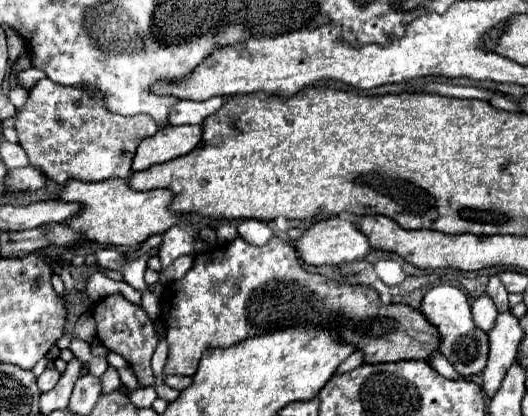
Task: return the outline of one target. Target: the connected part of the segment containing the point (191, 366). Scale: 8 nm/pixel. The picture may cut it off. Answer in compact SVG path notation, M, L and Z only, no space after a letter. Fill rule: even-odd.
M235 236L231 240L235 246L235 252L229 250L229 244L211 248L207 252L195 254L193 268L181 278L181 282L171 282L165 286L161 296L161 318L165 322L165 338L169 342L169 356L163 368L165 376L181 374L181 376L193 376L197 372L201 354L211 348L227 348L233 346L245 338L257 336L261 332L277 330L283 326L295 326L295 324L319 324L329 322L335 330L339 330L341 324L341 338L365 354L365 362L377 364L377 362L399 362L399 360L425 360L439 352L439 332L433 324L427 322L427 318L405 304L389 304L383 306L379 300L379 294L367 286L345 286L337 284L321 274L309 274L301 268L297 262L297 254L291 244L283 242L281 238L271 238L265 246L255 246L245 242L243 238Z

